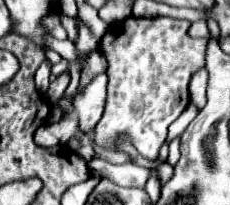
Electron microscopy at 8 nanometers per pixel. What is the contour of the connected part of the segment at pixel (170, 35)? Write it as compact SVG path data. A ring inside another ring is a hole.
M129 16L107 30L107 34L101 38L101 50L105 52L109 62L109 68L107 68L109 96L107 96L103 118L97 124L97 134L95 134L97 146L105 150L117 150L117 140L121 136L127 136L141 156L149 160L157 158L159 148L167 138L167 128L187 108L191 76L197 70L205 68L205 52L207 52L209 38L191 38L187 34L189 26L191 22L187 20L175 20L175 18L163 18L163 16L159 18Z

